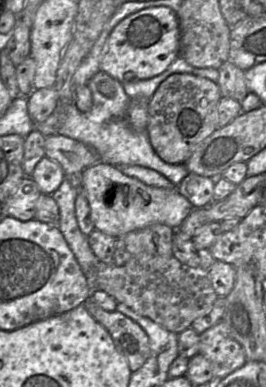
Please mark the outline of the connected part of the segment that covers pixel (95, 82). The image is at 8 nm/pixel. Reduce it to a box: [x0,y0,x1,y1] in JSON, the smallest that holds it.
[58,71,189,187]

